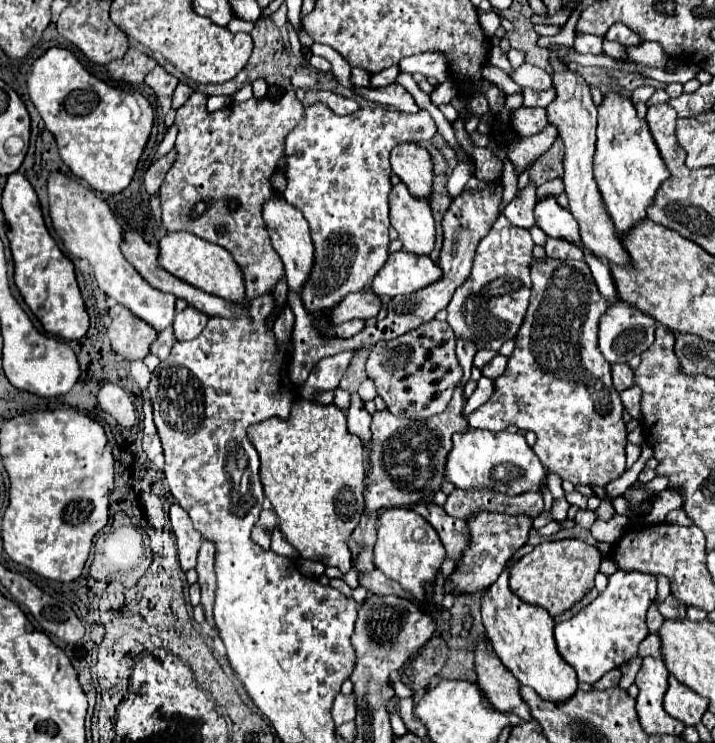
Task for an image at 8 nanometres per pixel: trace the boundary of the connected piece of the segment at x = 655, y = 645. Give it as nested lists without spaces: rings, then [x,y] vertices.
[[[657,632],[649,634],[649,638],[645,638],[645,642],[641,644],[639,656],[641,656],[641,658],[645,658],[645,656],[657,656],[657,658],[663,658],[663,646],[661,646],[661,638],[659,638]]]

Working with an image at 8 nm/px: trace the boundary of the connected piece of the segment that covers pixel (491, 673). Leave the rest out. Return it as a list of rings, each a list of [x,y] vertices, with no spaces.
[[[479,640],[479,646],[475,648],[475,666],[477,682],[497,710],[511,712],[519,716],[521,722],[529,722],[533,718],[529,706],[521,700],[521,684],[513,674],[509,674],[495,654],[489,656],[483,640]]]

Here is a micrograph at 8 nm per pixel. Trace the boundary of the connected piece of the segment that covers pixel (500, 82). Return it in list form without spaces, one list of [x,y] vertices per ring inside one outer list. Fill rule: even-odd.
[[[483,64],[481,68],[481,76],[489,82],[493,82],[495,86],[499,86],[501,90],[505,90],[507,94],[521,94],[521,86],[517,86],[515,82],[511,82],[511,78],[497,66],[491,64]]]

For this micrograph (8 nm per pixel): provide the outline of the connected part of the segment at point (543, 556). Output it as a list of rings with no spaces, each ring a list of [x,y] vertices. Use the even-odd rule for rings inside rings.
[[[567,538],[557,542],[543,542],[511,568],[511,592],[517,594],[517,598],[521,598],[523,602],[541,606],[551,616],[559,616],[593,588],[601,560],[603,556],[599,554],[599,550],[581,540]]]

